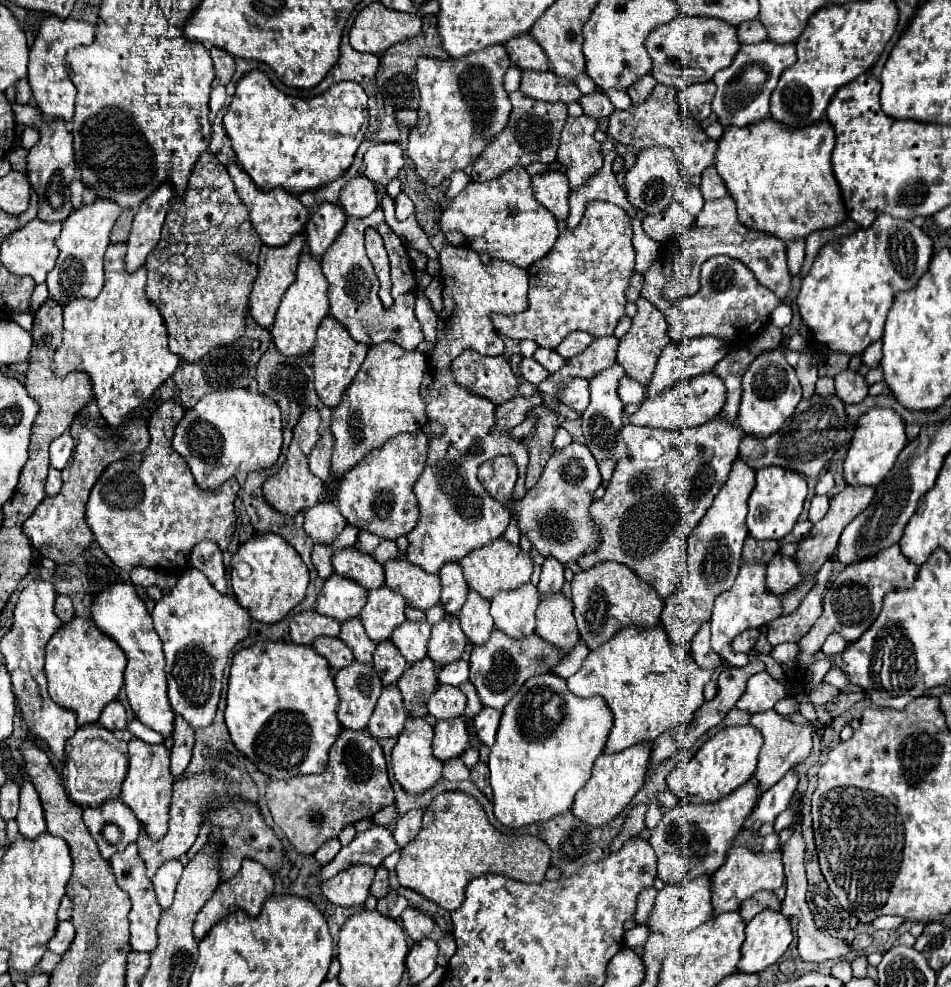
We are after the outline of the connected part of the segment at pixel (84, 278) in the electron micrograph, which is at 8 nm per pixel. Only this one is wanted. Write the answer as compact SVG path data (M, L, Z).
M97 199L91 205L83 205L75 209L67 221L63 223L63 231L57 237L57 247L59 247L59 259L55 269L47 275L47 287L45 283L37 285L33 291L33 311L37 311L51 295L51 299L59 301L65 305L67 301L75 297L97 297L103 287L103 255L109 247L109 233L113 229L115 219L121 215L121 207L113 203L113 199Z

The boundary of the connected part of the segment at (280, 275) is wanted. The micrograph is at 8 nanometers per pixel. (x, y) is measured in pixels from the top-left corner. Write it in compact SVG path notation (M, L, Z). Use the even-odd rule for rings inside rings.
M301 233L295 235L287 245L281 245L281 247L263 245L261 247L259 275L257 275L255 285L251 289L251 295L249 295L249 311L251 311L251 317L265 329L269 329L273 325L281 297L285 295L287 287L295 281L295 271L297 271L297 263L299 263L299 255L301 255L303 247L305 247L305 237Z

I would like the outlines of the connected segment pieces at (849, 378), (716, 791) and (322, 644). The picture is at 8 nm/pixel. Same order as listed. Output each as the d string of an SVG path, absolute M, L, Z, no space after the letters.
M845 369L835 377L835 391L843 403L859 403L867 397L867 381L859 371Z
M739 725L739 727L725 727L721 729L725 733L717 733L709 741L705 741L697 753L689 759L679 763L669 775L667 775L667 787L677 793L687 803L707 803L717 801L737 789L741 783L745 783L755 767L757 767L757 755L761 749L761 733L753 725Z
M321 637L313 641L313 649L323 655L333 669L343 669L353 663L353 653L339 637Z

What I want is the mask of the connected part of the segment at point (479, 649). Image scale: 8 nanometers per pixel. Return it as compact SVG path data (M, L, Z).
M493 629L489 641L483 645L475 645L471 651L469 681L479 691L481 703L485 707L493 707L493 709L501 711L529 677L553 673L553 667L557 667L557 663L563 657L565 655L561 655L561 651L557 651L555 647L549 647L549 643L545 643L541 637L537 637L537 633L533 633L525 639L513 639L499 629Z

